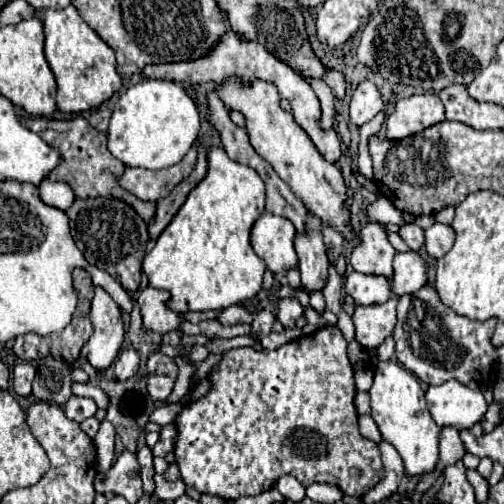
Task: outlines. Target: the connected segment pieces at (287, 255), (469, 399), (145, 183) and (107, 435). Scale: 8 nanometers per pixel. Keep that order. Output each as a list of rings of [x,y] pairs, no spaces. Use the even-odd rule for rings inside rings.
[[[266,211],[256,219],[250,243],[256,255],[268,265],[268,269],[278,275],[286,273],[298,263],[294,251],[294,235],[296,229],[288,219]]]
[[[456,379],[428,387],[426,401],[438,427],[450,425],[458,431],[480,423],[488,409],[488,403],[478,389],[470,389]]]
[[[192,147],[180,163],[168,169],[150,171],[140,167],[128,167],[124,175],[118,179],[118,183],[138,199],[156,203],[164,199],[164,195],[170,195],[170,191],[192,173],[194,165],[196,165],[196,147]]]
[[[106,419],[100,423],[100,431],[94,437],[96,443],[96,451],[98,451],[98,471],[108,471],[112,465],[112,457],[114,457],[114,435],[116,429],[112,427],[112,423],[108,423]]]

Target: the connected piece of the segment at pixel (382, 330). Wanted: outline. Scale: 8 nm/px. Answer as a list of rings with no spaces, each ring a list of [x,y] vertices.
[[[396,297],[378,305],[356,305],[352,321],[356,327],[356,341],[366,347],[378,347],[388,335],[392,335],[396,325]]]

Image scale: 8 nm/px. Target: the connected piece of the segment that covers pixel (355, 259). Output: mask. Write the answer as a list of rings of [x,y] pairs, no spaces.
[[[366,223],[360,229],[358,245],[352,249],[350,265],[358,273],[372,273],[392,277],[394,247],[388,241],[388,233],[380,223]]]

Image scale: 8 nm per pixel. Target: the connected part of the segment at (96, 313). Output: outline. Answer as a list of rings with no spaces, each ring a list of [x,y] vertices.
[[[96,287],[90,319],[94,325],[94,335],[82,347],[82,355],[90,361],[96,371],[106,371],[122,347],[124,325],[120,307],[102,287]]]

